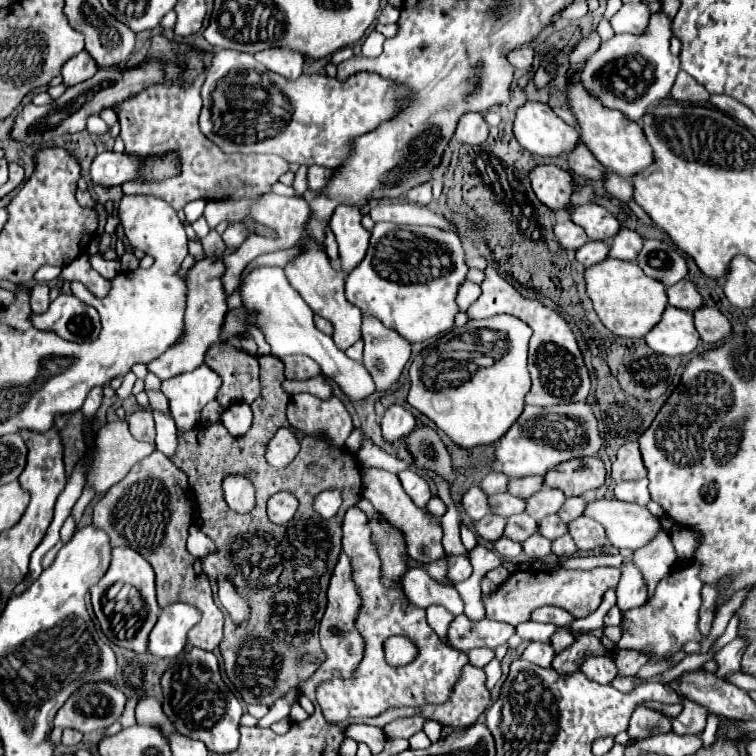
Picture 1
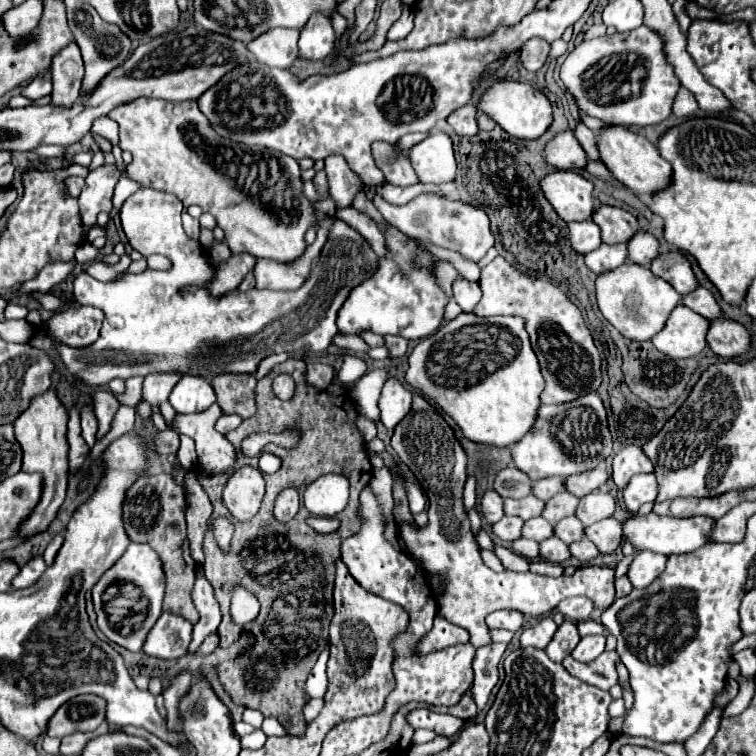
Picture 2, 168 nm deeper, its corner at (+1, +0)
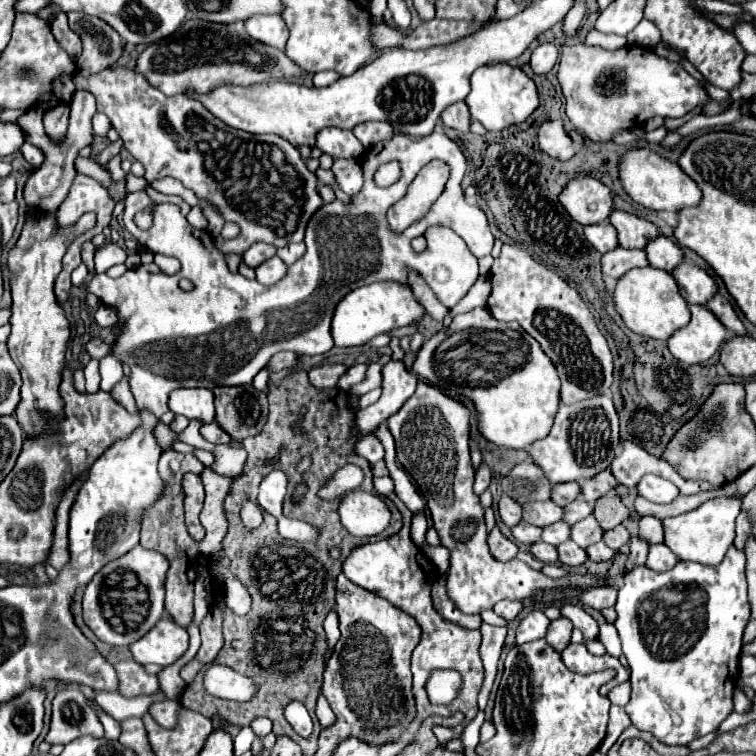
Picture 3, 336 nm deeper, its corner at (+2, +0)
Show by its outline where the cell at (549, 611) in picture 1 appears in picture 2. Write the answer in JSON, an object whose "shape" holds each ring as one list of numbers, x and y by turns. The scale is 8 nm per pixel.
{"shape":[[578,596,578,598,566,598,566,600,562,600,562,602,554,608,554,612,560,612,566,620,582,622,582,620,588,620,588,618,592,616,594,606,592,606,592,602,590,602,588,598]]}

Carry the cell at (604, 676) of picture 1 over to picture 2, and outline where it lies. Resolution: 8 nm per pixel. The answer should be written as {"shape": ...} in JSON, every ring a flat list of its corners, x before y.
{"shape":[[584,636,580,640,580,644,574,648,572,656,578,662,586,662,588,664,590,660,596,660,604,652,604,644,606,644,604,636]]}

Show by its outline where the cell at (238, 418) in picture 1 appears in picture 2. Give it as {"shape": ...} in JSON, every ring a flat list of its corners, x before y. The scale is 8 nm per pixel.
{"shape":[[222,414,218,418,218,422,216,422,216,430,220,434,226,434,230,430,236,430,240,424,242,424,242,416,238,416,238,414]]}

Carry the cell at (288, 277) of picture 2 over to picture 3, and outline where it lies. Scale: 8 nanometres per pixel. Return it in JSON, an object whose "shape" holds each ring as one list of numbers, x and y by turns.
{"shape":[[273,256,271,260,265,260,261,266,255,268,257,272,257,282,261,282,263,286,273,286,275,282,279,282,285,272,287,272,287,266,283,264,283,260,279,256]]}

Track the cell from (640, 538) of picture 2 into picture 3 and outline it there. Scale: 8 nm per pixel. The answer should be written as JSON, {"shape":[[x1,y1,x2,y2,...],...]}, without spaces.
{"shape":[[713,498,701,504,697,510,679,514,675,518,667,518,663,522,665,528,665,544,673,548,673,552,679,556,679,560,693,560,709,566,717,566,729,546,733,544,735,536,735,518,741,512,741,498]]}

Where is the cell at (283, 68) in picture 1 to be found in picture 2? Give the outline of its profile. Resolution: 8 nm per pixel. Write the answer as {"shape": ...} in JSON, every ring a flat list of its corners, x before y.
{"shape":[[274,28,252,40,248,44,248,50,258,62,288,70,298,58,298,34,298,30]]}

